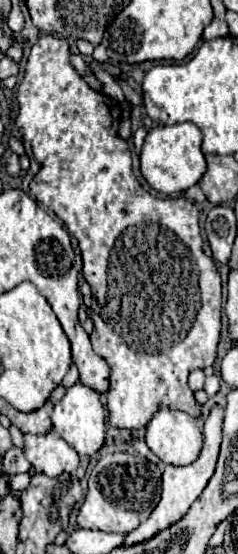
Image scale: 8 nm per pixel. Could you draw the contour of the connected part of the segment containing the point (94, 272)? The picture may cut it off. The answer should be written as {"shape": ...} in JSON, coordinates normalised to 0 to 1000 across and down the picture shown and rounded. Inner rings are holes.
{"shape":[[[193,63],[168,67],[143,81],[134,92],[118,99],[118,114],[109,114],[109,128],[101,128],[101,143],[76,153],[76,208],[67,208],[67,229],[92,229],[101,244],[143,244],[134,247],[134,276],[143,287],[168,294],[168,309],[143,316],[143,323],[126,327],[126,348],[151,356],[151,363],[185,366],[202,377],[218,377],[235,384],[235,392],[252,392],[269,399],[269,406],[286,410],[286,417],[328,431],[328,446],[345,457],[345,475],[353,475],[353,504],[378,511],[387,518],[387,579],[395,579],[395,597],[378,605],[387,626],[395,634],[437,644],[454,652],[454,659],[471,662],[471,681],[462,681],[462,706],[445,713],[454,720],[454,738],[462,738],[462,753],[454,764],[471,771],[513,771],[513,774],[588,774],[605,771],[647,745],[672,735],[714,735],[714,738],[756,738],[807,753],[840,749],[840,727],[815,720],[807,702],[790,699],[790,673],[798,666],[849,666],[849,662],[882,662],[908,648],[908,626],[916,626],[916,612],[924,612],[924,572],[933,572],[933,522],[924,522],[924,496],[908,489],[908,478],[882,464],[857,460],[849,453],[849,424],[840,424],[840,406],[832,406],[832,374],[773,356],[647,356],[630,352],[588,327],[563,319],[555,312],[555,283],[546,283],[546,265],[521,251],[496,247],[496,226],[513,215],[513,197],[504,186],[454,171],[437,171],[429,164],[387,161],[294,117],[294,85],[269,70]]]}

